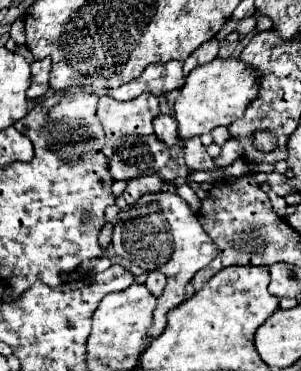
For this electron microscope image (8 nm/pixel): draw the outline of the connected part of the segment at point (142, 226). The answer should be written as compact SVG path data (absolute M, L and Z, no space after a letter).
M158 191L158 193L142 195L136 201L136 205L126 209L126 219L116 223L112 245L118 257L132 261L134 265L146 271L160 271L168 279L164 293L158 299L158 305L154 309L154 325L150 331L152 339L164 331L166 313L186 299L184 297L186 283L194 277L196 271L206 267L216 257L216 245L212 243L212 239L208 239L196 215L176 191L172 193Z

